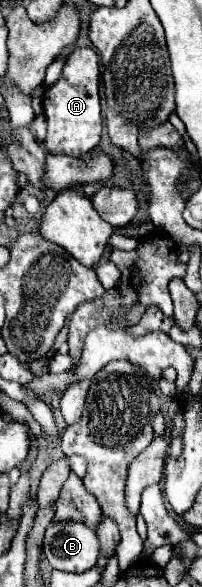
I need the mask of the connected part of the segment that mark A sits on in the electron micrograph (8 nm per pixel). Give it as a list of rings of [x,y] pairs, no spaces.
[[[76,48],[68,56],[60,80],[46,88],[42,96],[44,114],[48,120],[48,136],[44,146],[50,154],[66,154],[66,156],[80,158],[98,146],[102,134],[98,74],[100,72],[98,72],[96,52],[92,48]]]

